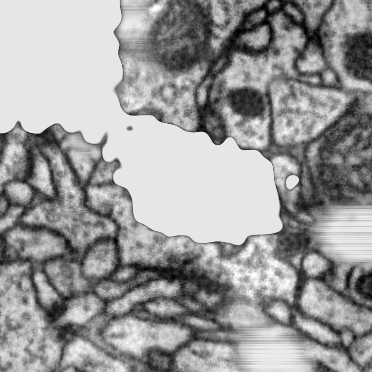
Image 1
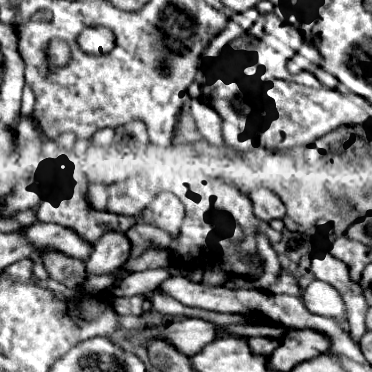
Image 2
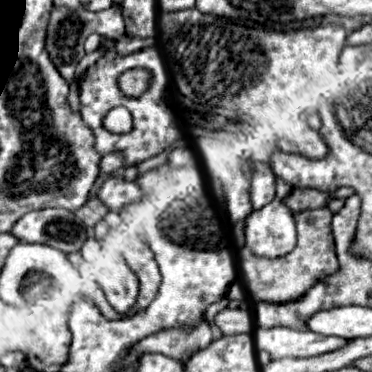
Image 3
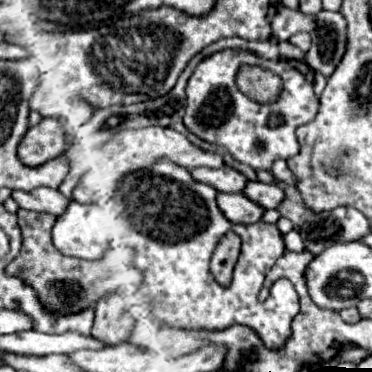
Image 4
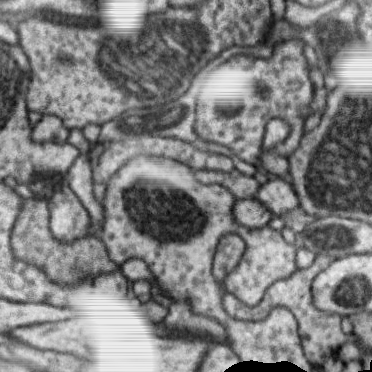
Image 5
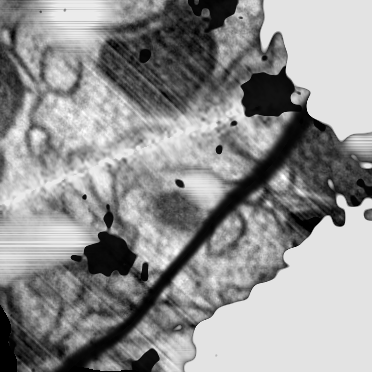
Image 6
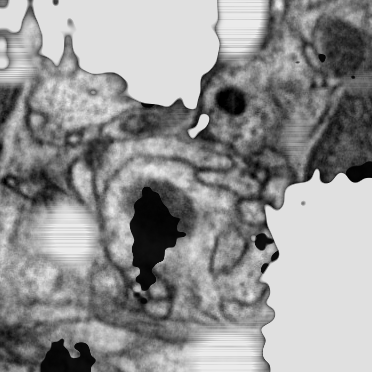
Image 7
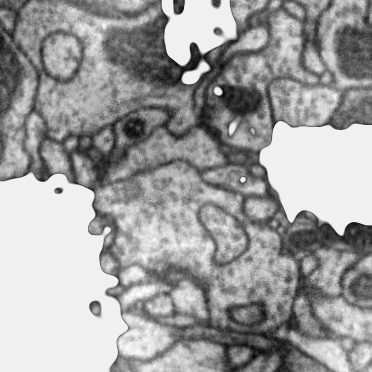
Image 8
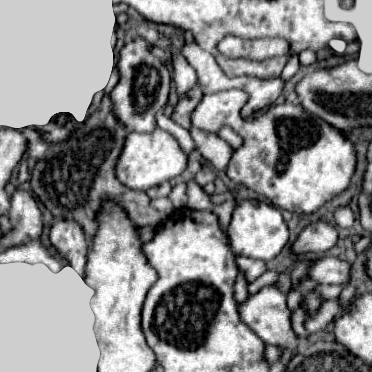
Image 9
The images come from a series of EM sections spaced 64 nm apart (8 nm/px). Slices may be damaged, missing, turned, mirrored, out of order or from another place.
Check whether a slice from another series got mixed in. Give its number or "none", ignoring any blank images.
9

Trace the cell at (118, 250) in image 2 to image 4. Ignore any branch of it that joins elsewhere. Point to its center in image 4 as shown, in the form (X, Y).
(113, 325)

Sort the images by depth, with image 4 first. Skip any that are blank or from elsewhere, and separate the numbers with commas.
4, 3, 5, 7, 6, 8, 1, 2

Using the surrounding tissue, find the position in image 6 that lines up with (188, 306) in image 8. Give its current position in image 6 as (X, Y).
(187, 291)

